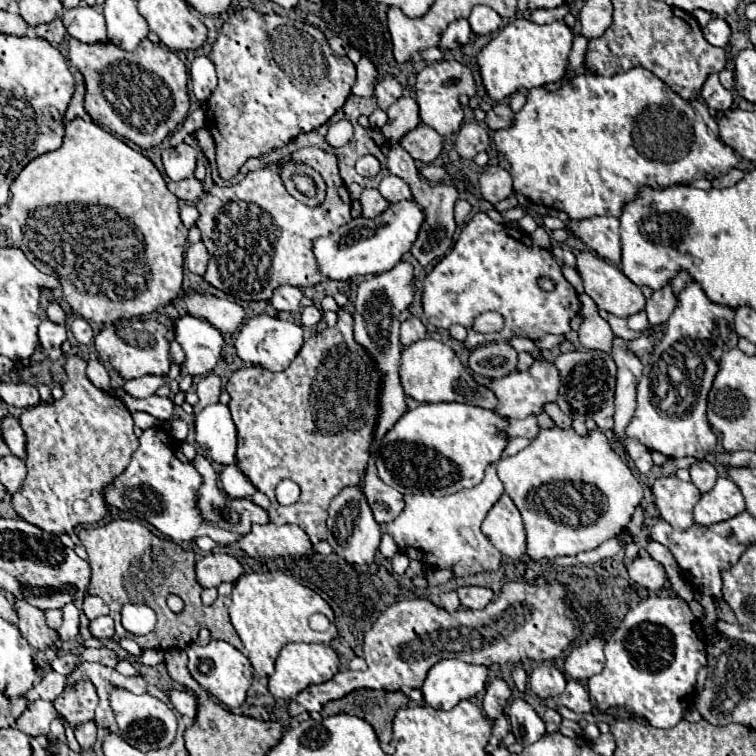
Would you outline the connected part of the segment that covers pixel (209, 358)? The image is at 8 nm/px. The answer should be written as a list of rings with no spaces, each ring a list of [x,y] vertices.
[[[191,315],[175,319],[173,331],[187,357],[183,369],[193,377],[211,373],[225,345],[223,335],[211,323]]]

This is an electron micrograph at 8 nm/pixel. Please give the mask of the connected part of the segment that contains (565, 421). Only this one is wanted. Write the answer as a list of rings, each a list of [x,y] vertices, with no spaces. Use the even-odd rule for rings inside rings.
[[[545,403],[545,405],[543,405],[543,411],[555,421],[557,427],[569,427],[569,425],[571,425],[571,417],[567,417],[567,415],[557,407],[557,403]]]

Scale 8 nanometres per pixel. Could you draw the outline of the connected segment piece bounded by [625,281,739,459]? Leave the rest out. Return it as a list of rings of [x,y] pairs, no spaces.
[[[691,281],[677,295],[677,307],[671,313],[669,321],[665,323],[665,335],[661,343],[655,347],[655,351],[651,353],[645,373],[649,373],[653,365],[657,365],[661,359],[673,359],[673,363],[679,365],[679,369],[683,371],[679,395],[671,409],[661,411],[661,407],[655,405],[653,401],[653,393],[645,389],[645,385],[639,381],[637,409],[631,423],[625,429],[625,435],[629,439],[635,439],[643,443],[647,449],[659,451],[671,459],[689,457],[689,455],[695,459],[705,459],[705,455],[715,449],[717,437],[711,431],[711,425],[707,423],[705,407],[707,407],[707,393],[711,389],[719,365],[719,355],[725,349],[737,347],[739,335],[735,333],[733,327],[733,315],[735,311],[731,307],[709,301],[709,297],[705,295],[705,291],[697,281]]]

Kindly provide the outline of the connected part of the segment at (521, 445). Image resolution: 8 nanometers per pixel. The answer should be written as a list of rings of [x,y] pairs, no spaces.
[[[516,437],[510,439],[503,451],[502,458],[515,455],[515,452],[523,450],[529,443],[530,440],[527,438]]]

